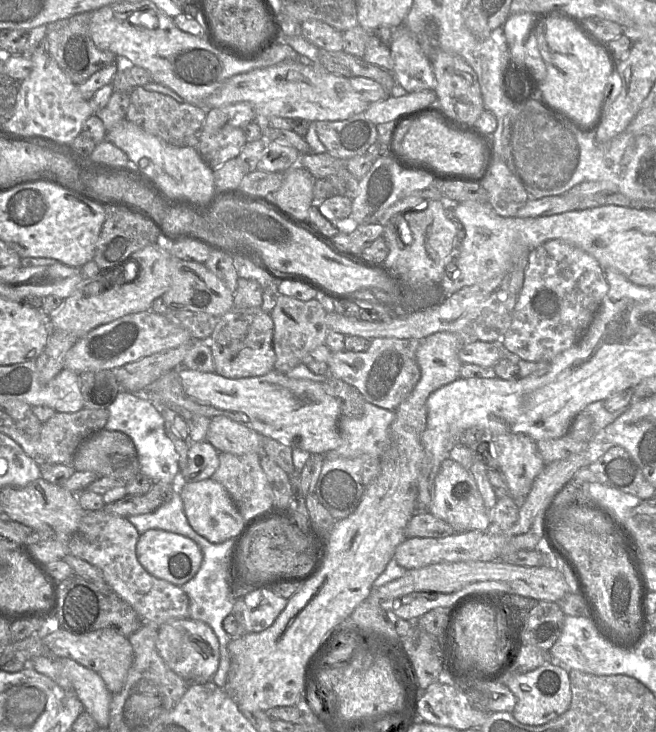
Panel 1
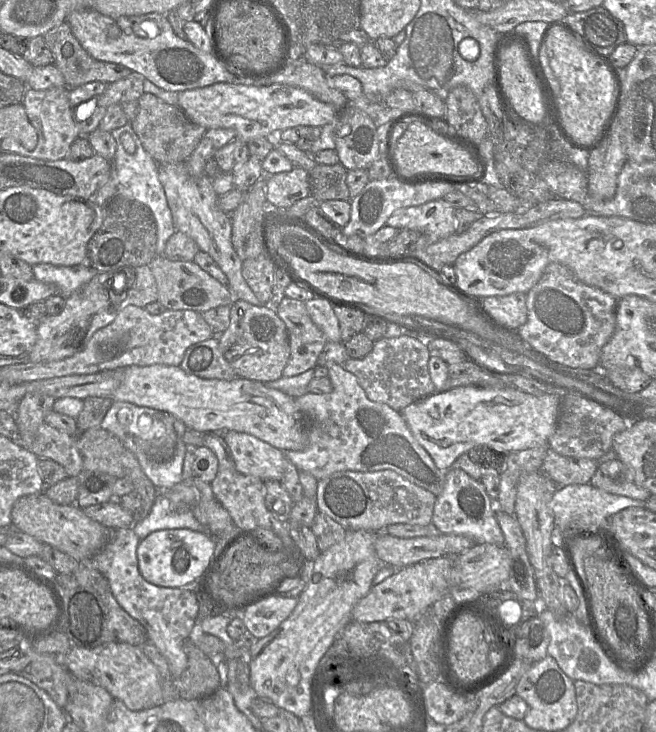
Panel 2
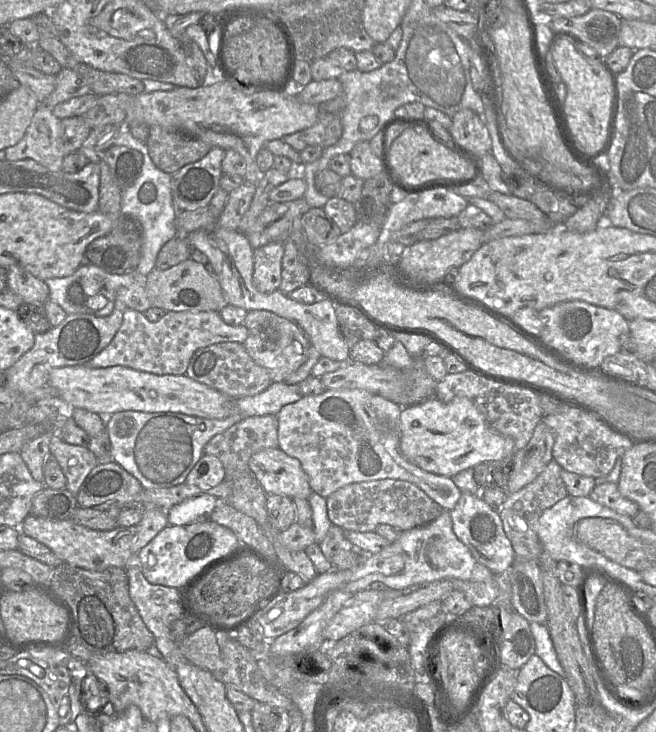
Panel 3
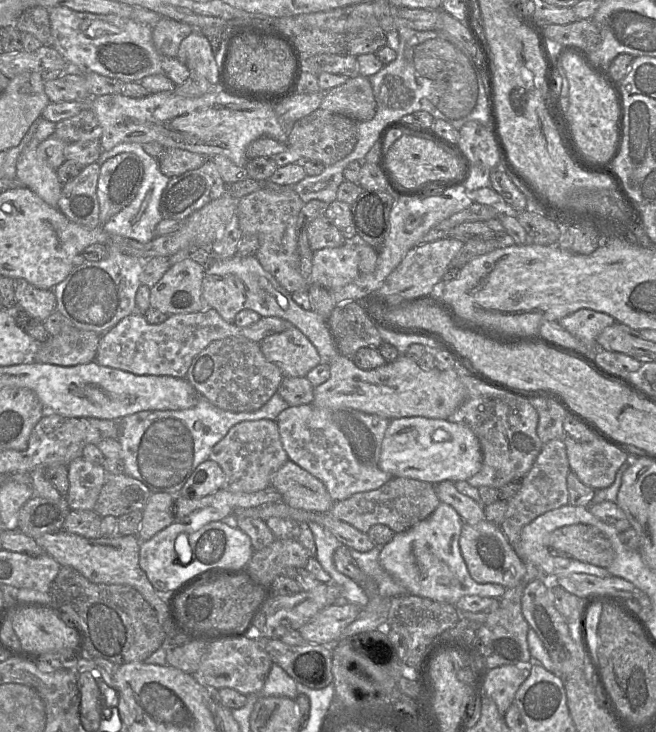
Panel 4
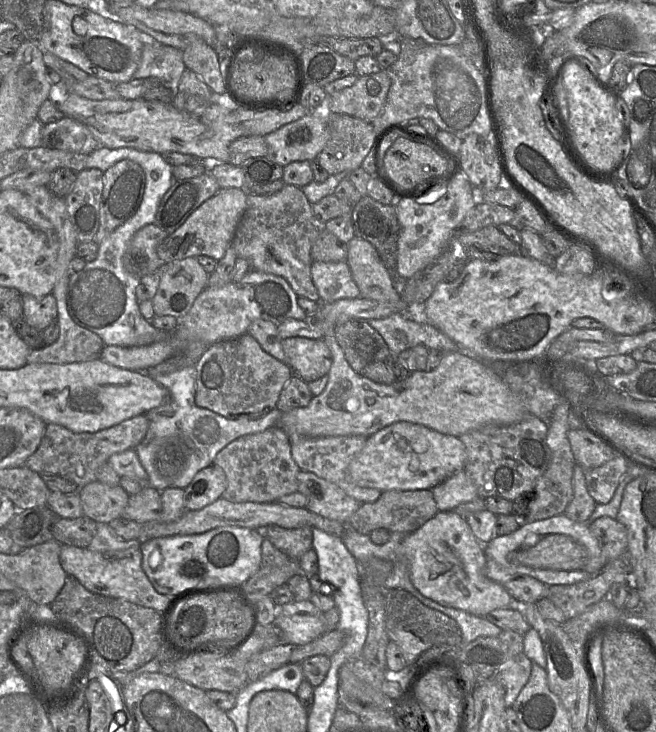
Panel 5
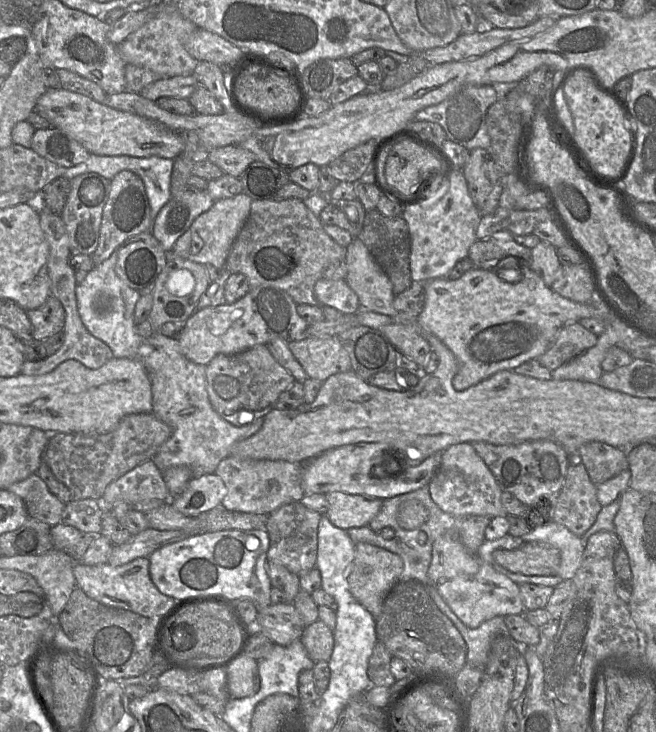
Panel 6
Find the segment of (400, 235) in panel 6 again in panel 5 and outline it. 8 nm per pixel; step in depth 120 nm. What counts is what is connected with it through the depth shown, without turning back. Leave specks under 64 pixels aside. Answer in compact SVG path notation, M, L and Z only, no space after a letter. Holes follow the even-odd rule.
M369 195L352 207L351 219L356 237L369 242L378 252L394 286L402 297L405 280L397 273L397 244L400 225L395 204L384 205Z

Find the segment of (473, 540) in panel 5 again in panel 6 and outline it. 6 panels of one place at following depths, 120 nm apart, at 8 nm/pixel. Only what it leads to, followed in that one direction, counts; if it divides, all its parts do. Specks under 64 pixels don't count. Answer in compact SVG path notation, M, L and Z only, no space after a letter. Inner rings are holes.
M448 531L434 541L427 575L447 605L470 628L495 616L524 614L526 611L519 585L496 572L476 554L468 552L454 531Z

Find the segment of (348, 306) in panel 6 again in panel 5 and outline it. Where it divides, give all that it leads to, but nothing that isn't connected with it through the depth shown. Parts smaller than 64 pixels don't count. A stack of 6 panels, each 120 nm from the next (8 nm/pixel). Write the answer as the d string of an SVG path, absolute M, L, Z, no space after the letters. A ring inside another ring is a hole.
M347 261L311 264L311 276L322 303L360 297Z

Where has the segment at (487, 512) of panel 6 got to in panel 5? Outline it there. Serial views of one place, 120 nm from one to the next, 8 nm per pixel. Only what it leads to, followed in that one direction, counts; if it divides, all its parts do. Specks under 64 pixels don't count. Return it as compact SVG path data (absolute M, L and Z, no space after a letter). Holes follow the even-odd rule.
M462 469L431 489L438 511L450 511L479 497L470 476Z

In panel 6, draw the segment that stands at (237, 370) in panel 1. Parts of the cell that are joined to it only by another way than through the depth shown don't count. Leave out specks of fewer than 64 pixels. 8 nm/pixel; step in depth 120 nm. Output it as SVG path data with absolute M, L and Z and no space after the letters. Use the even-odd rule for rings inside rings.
M337 336L305 337L292 340L289 341L289 348L310 379L324 382L331 375L347 372L352 368L350 356Z

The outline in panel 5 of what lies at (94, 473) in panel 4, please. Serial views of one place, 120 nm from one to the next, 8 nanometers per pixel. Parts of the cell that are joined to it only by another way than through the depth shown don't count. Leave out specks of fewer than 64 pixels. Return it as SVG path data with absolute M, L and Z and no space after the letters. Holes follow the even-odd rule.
M98 480L78 489L77 493L84 517L106 524L121 518L130 496L121 486L108 486Z

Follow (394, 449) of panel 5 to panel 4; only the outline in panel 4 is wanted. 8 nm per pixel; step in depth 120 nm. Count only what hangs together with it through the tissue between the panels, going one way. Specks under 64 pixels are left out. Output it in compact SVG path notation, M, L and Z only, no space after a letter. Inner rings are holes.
M402 417L393 419L385 432L378 465L393 477L411 478L431 484L467 481L482 468L481 445L465 424L449 419Z

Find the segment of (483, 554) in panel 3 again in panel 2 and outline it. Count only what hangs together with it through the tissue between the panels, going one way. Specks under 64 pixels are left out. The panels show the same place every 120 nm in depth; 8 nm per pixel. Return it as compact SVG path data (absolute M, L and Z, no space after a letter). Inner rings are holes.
M460 469L446 472L444 489L436 497L432 524L441 534L466 536L477 544L504 545L505 543L503 532L491 509L490 497L483 483Z

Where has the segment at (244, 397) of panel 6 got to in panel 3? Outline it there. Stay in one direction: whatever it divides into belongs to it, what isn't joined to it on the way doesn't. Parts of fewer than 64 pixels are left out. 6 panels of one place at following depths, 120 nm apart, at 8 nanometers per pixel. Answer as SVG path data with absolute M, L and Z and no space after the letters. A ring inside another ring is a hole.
M238 342L217 343L199 349L192 356L186 375L234 400L257 395L273 383L270 372L255 363L244 345Z

